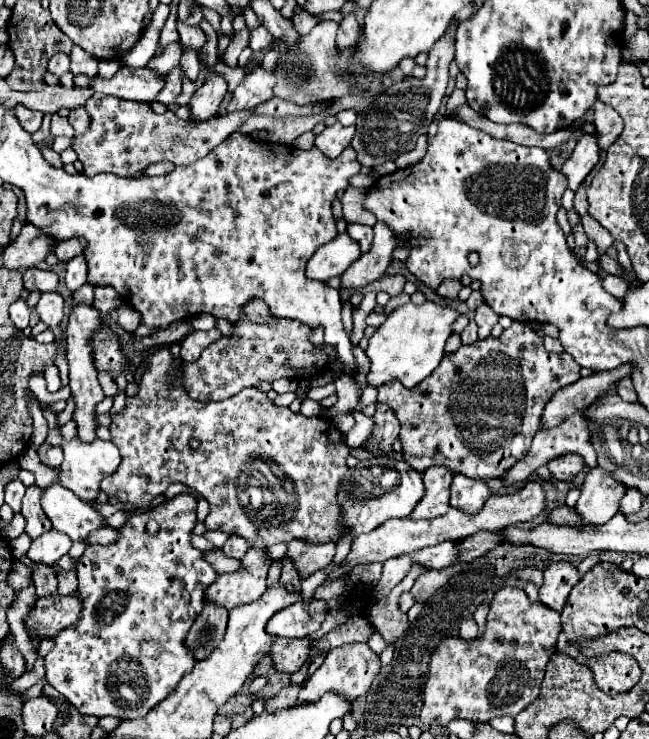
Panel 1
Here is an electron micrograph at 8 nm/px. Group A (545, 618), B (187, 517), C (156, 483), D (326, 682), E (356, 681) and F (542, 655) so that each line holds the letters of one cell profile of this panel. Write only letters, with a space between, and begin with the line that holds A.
A F
B
C
D E

